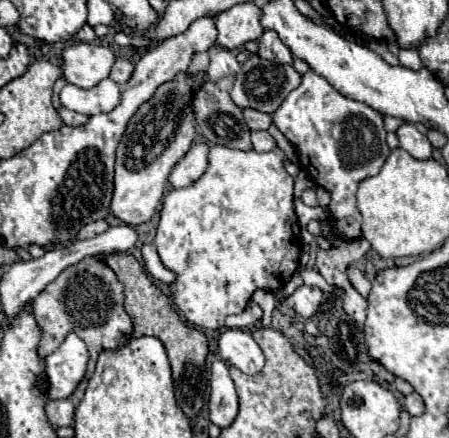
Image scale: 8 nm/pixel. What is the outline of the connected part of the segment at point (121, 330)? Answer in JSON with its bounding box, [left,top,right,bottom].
[32,257,132,405]

